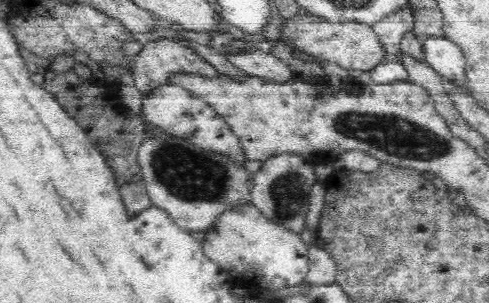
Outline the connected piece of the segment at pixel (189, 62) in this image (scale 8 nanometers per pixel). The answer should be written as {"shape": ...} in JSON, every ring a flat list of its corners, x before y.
{"shape":[[156,39,142,45,140,53,133,57,133,67,131,69,131,81,134,87,146,93,147,90,154,89,158,85,170,84,170,75,174,73,198,73,202,77,218,77,218,69,204,61,197,53,194,53,189,45,172,41,172,39]]}

